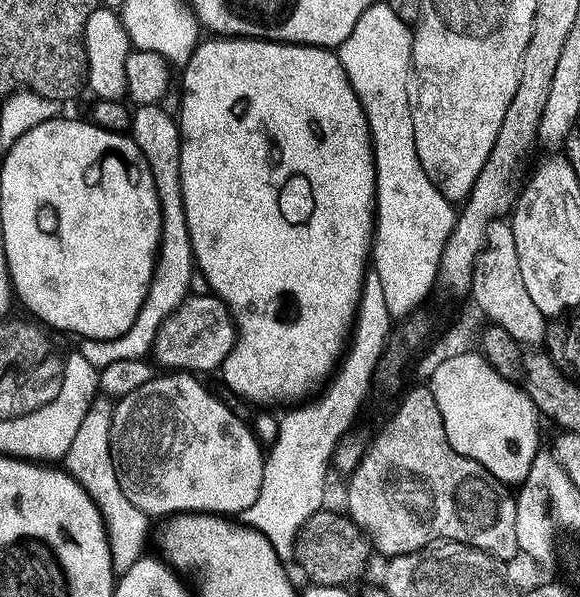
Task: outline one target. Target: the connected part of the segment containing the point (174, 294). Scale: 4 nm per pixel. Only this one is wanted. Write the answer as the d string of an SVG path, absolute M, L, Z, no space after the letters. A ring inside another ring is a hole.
M160 103L140 105L133 112L131 135L139 146L147 166L151 170L151 178L155 178L155 194L159 198L161 208L161 240L158 248L156 266L153 268L152 282L143 306L136 315L130 330L115 339L82 339L79 351L89 363L98 370L112 362L129 359L144 359L151 351L154 338L162 324L182 305L190 293L191 280L195 278L195 261L190 234L187 232L186 212L182 202L182 182L179 174L179 158L181 157L181 130L178 121L161 108Z

